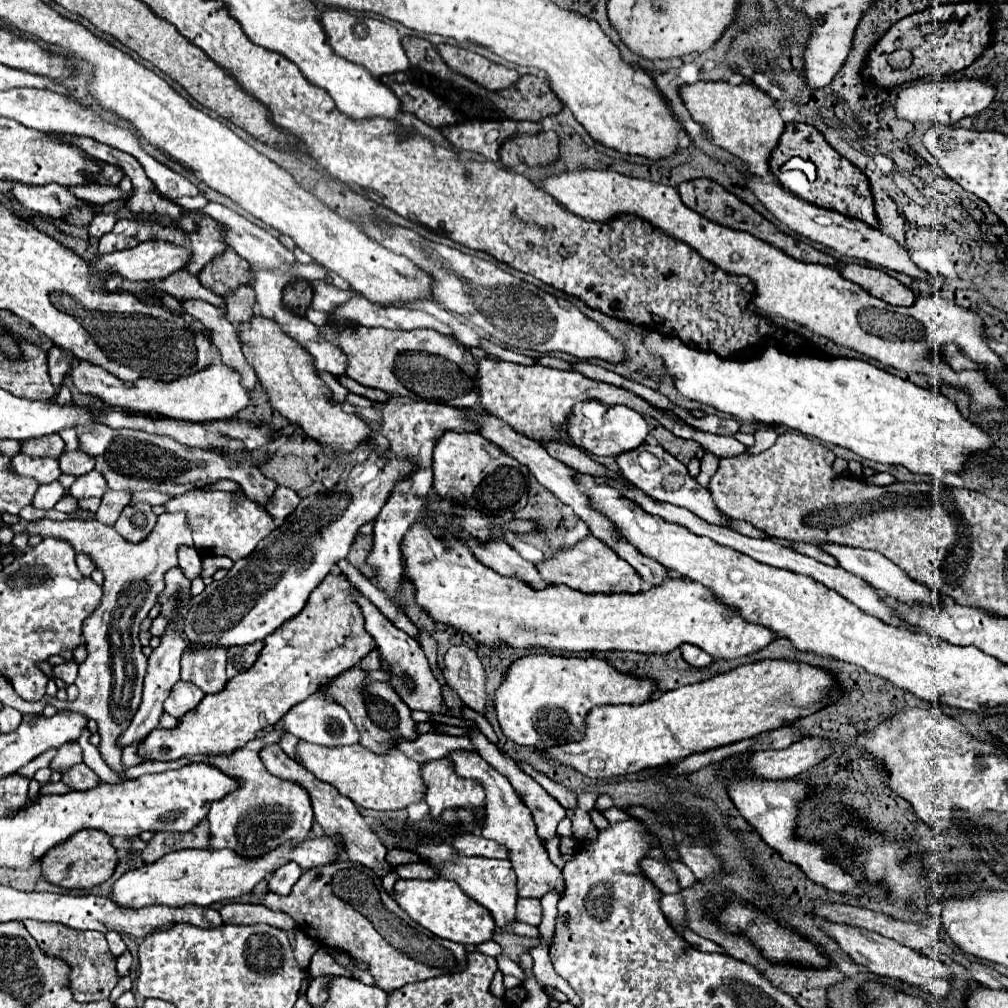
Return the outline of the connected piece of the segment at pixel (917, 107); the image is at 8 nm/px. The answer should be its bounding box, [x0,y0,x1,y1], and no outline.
[894,81,994,125]

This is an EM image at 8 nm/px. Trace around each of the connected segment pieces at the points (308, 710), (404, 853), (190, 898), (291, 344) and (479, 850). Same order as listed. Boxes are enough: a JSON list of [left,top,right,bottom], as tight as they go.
[[280,693,358,747],[386,848,422,867],[110,837,340,909],[238,315,370,451],[452,833,510,859]]

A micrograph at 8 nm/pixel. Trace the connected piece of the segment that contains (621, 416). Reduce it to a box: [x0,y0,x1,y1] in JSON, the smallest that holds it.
[568,405,648,457]

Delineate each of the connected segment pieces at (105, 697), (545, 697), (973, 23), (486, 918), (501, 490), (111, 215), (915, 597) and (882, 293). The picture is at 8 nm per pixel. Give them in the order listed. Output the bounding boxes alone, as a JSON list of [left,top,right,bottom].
[[2,513,192,773],[494,655,652,749],[860,3,990,89],[394,879,496,943],[432,431,530,515],[88,199,124,239],[820,543,940,607],[856,265,914,305]]

